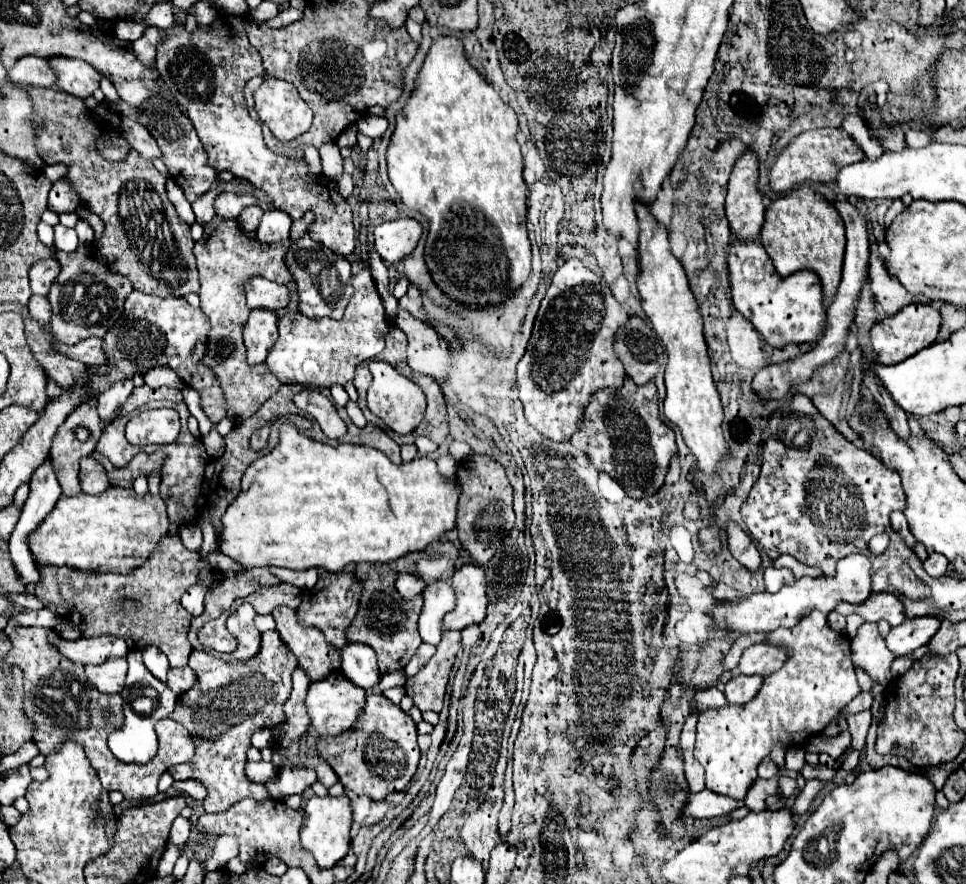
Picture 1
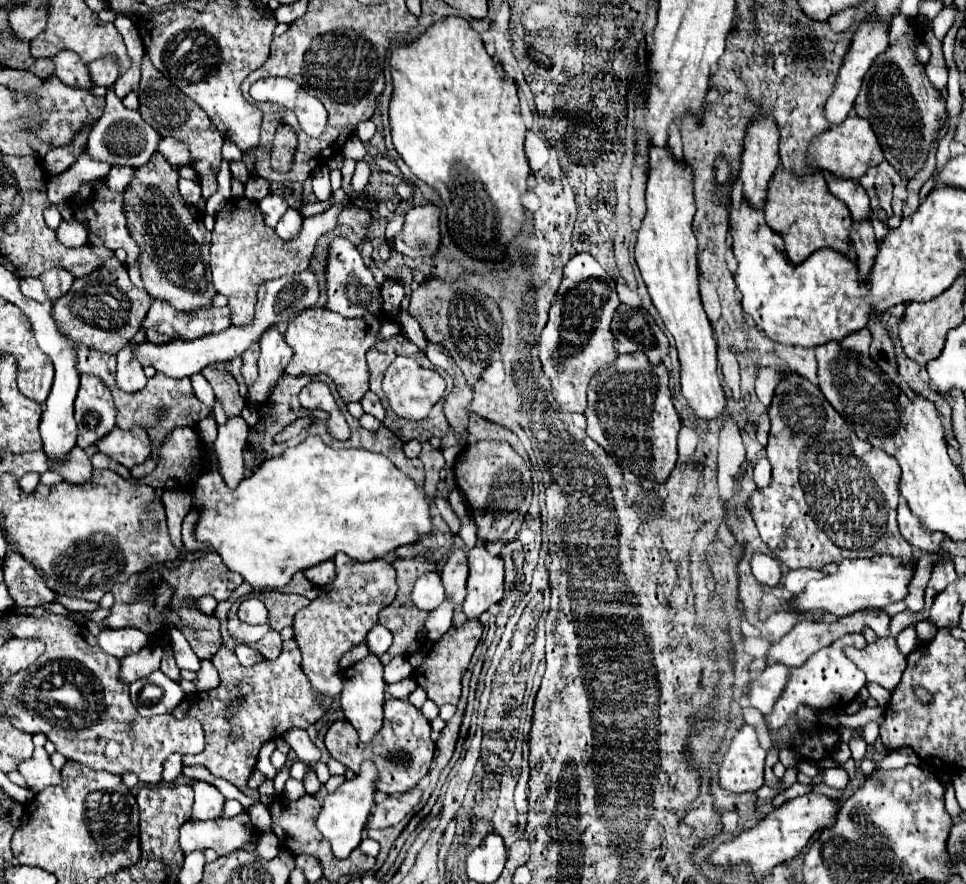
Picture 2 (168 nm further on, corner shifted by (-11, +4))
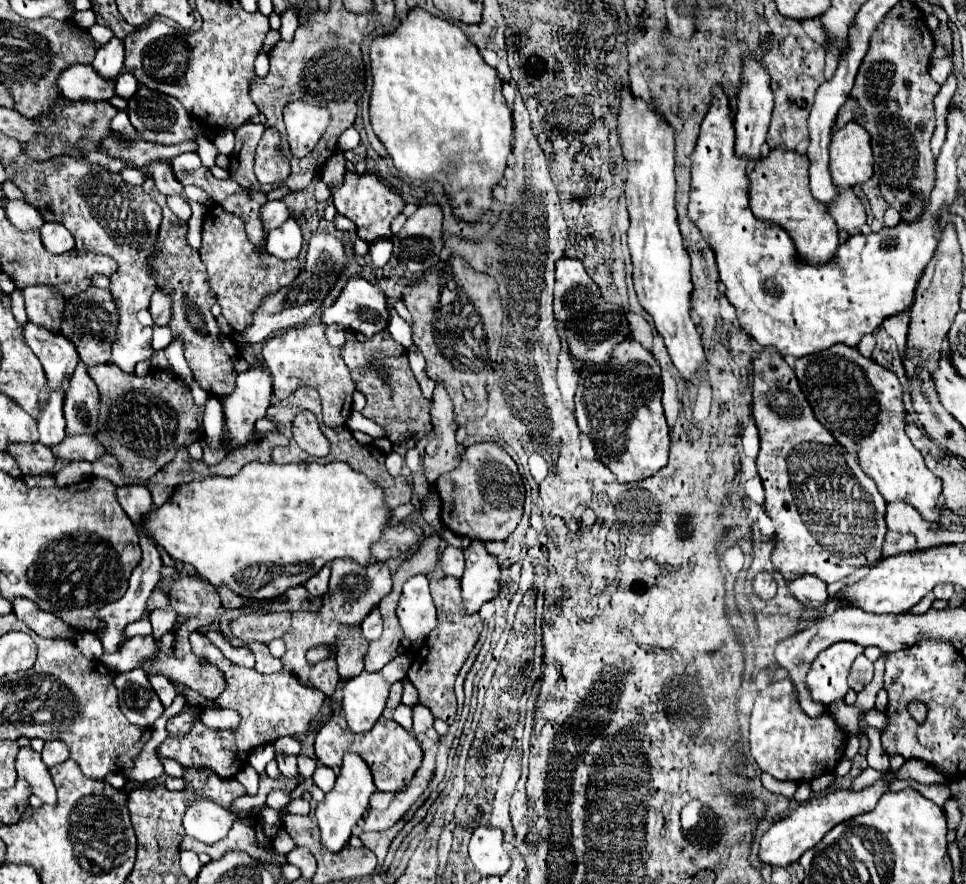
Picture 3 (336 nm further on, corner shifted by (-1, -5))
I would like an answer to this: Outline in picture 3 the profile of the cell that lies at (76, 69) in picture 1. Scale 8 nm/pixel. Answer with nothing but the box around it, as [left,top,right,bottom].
[91,38,123,80]

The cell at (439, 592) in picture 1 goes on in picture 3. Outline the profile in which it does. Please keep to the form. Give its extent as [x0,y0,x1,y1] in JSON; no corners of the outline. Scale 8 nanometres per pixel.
[439,546,463,580]

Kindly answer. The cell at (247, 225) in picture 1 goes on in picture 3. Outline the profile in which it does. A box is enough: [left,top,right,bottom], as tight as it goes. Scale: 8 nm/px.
[261,200,289,232]

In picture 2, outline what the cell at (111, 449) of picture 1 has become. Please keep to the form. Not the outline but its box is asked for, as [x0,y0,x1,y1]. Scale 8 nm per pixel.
[95,427,151,469]

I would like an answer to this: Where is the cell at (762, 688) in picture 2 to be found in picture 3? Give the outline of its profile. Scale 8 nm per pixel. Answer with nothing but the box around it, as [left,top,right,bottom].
[751,678,847,782]

